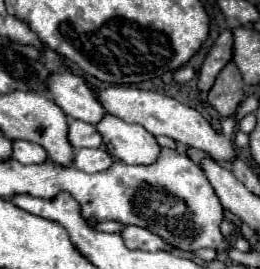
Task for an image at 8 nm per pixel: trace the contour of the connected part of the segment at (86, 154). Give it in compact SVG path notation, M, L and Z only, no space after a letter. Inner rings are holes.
M105 147L79 149L79 151L75 151L75 157L73 157L73 165L85 173L105 171L107 167L111 167L111 163L113 163L113 159L111 159L111 155L107 155Z

